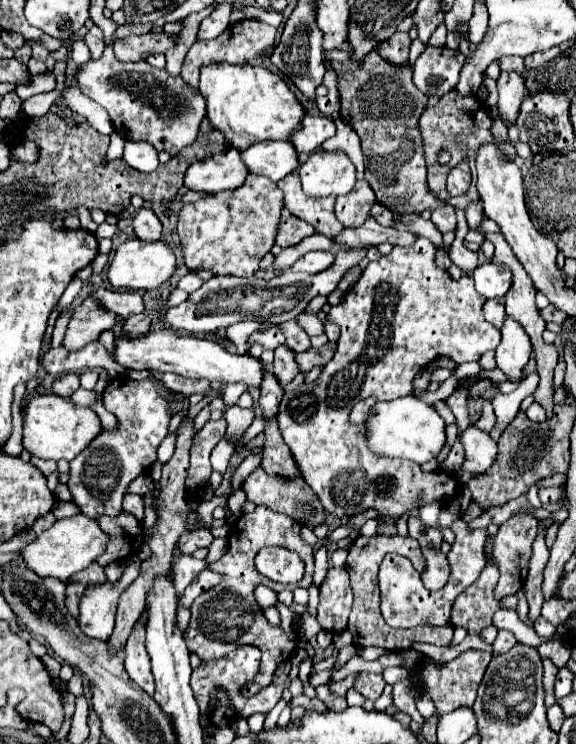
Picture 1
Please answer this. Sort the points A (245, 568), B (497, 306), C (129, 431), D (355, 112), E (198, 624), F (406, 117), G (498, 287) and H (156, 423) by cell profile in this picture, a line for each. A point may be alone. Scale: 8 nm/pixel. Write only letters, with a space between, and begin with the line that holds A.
A E
B
C H
D F
G

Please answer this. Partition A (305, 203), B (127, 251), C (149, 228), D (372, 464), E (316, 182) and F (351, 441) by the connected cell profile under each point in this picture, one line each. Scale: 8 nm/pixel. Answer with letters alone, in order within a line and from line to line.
A
B
C
D F
E

